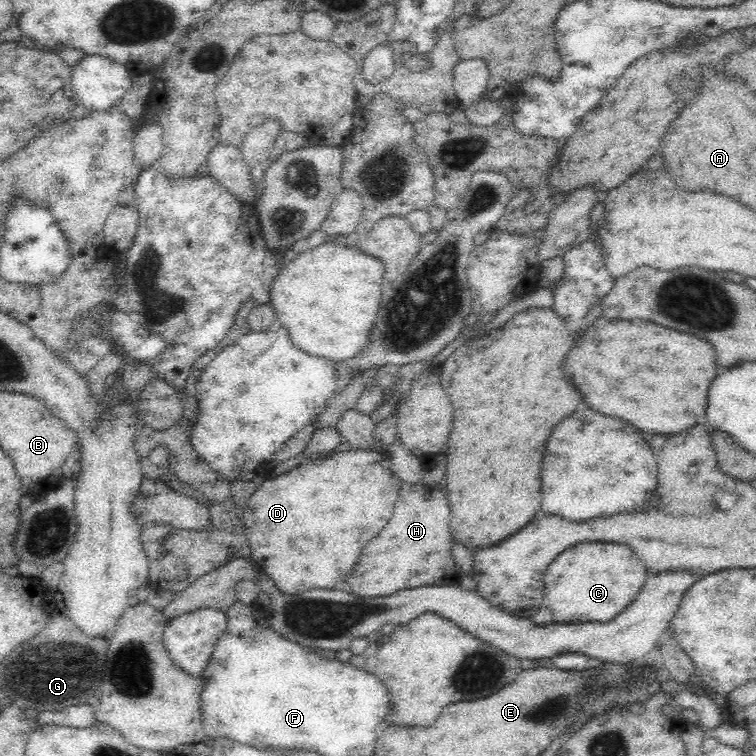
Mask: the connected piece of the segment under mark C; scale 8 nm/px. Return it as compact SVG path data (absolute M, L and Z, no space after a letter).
M584 542L566 550L551 562L544 573L544 604L553 612L554 623L608 622L620 614L641 591L650 572L633 548L612 542Z

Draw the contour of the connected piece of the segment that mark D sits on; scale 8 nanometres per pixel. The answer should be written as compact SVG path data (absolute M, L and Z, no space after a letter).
M340 448L322 457L313 457L311 462L302 464L272 480L265 480L262 486L256 489L256 492L243 506L244 532L246 533L246 538L249 540L251 558L262 574L268 575L274 581L274 585L276 585L278 590L290 595L297 595L300 592L304 592L304 590L312 590L312 588L334 590L340 582L344 582L348 578L348 574L352 572L352 568L356 566L360 550L366 546L366 542L370 542L384 528L384 524L392 516L394 498L400 494L403 482L393 473L391 466L390 457L388 457L386 450L378 452L372 449L348 448L345 450Z

